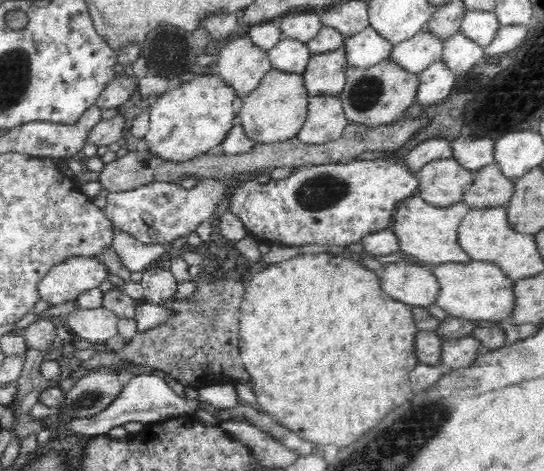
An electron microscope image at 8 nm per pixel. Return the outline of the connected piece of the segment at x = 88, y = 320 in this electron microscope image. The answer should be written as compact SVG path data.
M104 308L75 309L65 315L71 332L93 344L105 343L118 334L118 317Z

